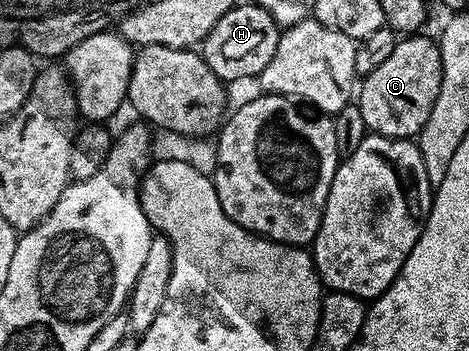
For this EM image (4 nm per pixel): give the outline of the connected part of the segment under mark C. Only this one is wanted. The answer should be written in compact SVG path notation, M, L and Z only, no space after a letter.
M404 35L397 40L394 51L374 71L363 74L358 85L358 104L366 127L377 137L415 138L430 119L430 111L438 99L442 87L442 55L439 44L421 35Z

